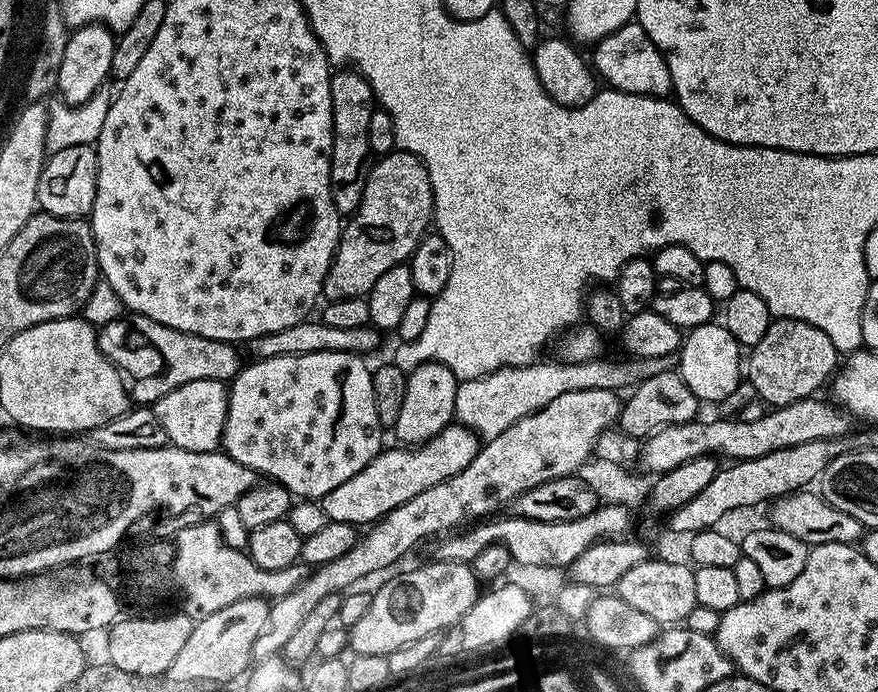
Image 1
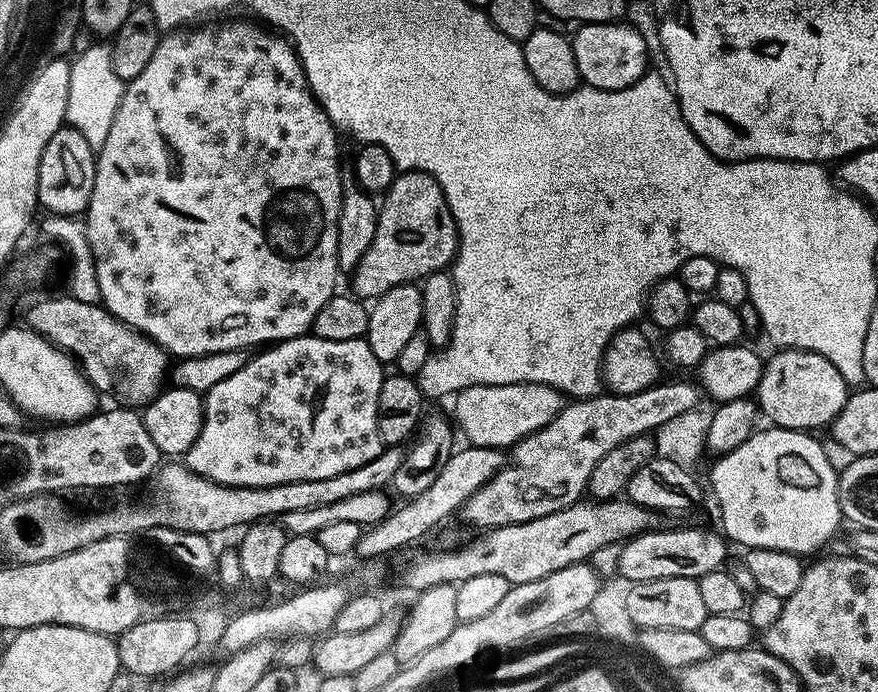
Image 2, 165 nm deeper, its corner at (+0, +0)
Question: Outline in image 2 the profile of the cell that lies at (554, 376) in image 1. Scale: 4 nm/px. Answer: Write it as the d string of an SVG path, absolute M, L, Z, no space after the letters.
M479 384L464 388L453 402L456 420L473 447L503 449L548 425L563 408L564 396L548 384Z

